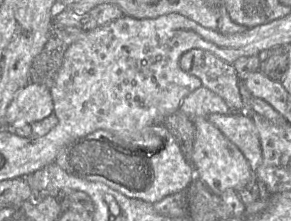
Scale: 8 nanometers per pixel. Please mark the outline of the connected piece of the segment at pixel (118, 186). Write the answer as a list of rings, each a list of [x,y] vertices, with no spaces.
[[[162,123],[151,126],[151,130],[163,139],[163,145],[157,151],[134,147],[110,131],[96,130],[62,148],[54,163],[75,177],[104,183],[129,198],[155,204],[166,196],[186,190],[196,174],[175,138]]]

